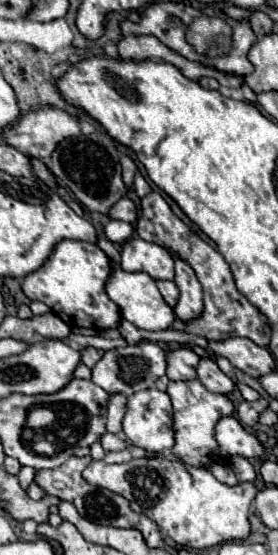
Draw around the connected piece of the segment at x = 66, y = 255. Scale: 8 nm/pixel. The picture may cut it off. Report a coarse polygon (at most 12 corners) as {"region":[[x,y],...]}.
{"region":[[60,241],[22,279],[70,327],[116,329],[94,243]]}

